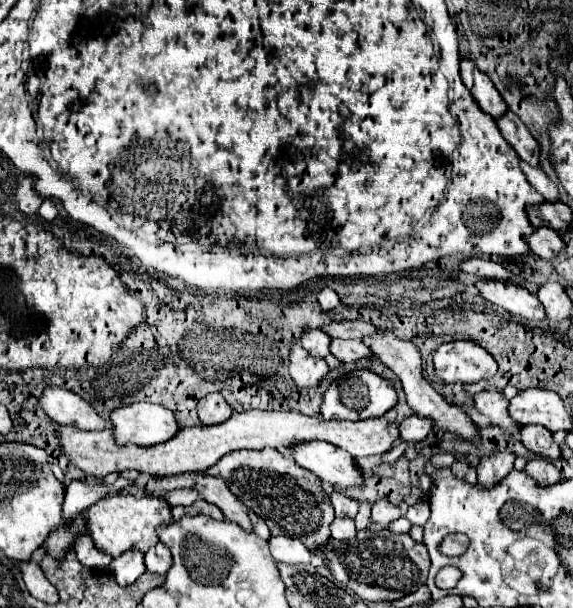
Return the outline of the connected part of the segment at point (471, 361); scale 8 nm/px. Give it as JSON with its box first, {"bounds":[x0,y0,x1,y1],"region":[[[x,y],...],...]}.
{"bounds":[433,340,497,384],"region":[[[457,340],[441,344],[433,352],[435,374],[445,384],[475,384],[493,378],[497,372],[495,358],[475,342]]]}

